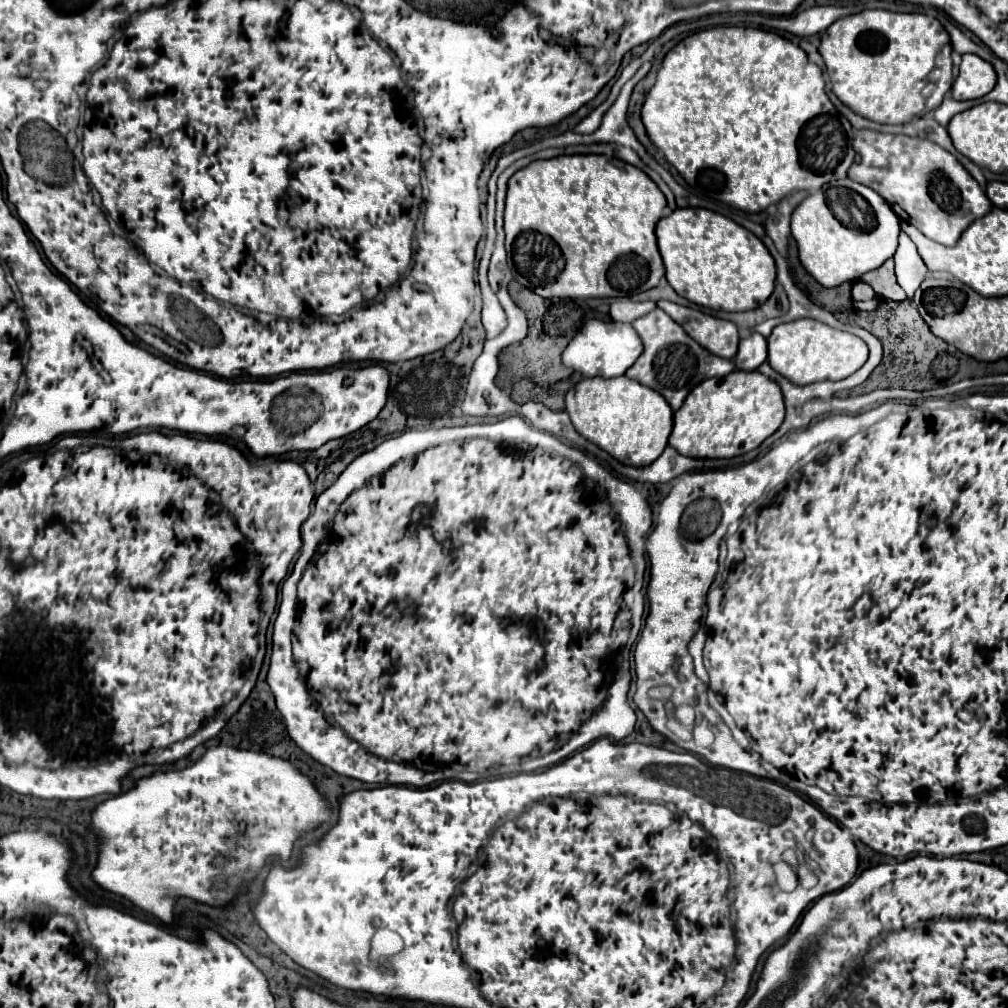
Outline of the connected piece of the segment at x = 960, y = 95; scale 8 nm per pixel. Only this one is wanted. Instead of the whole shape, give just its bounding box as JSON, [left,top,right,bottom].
[952,53,996,99]

